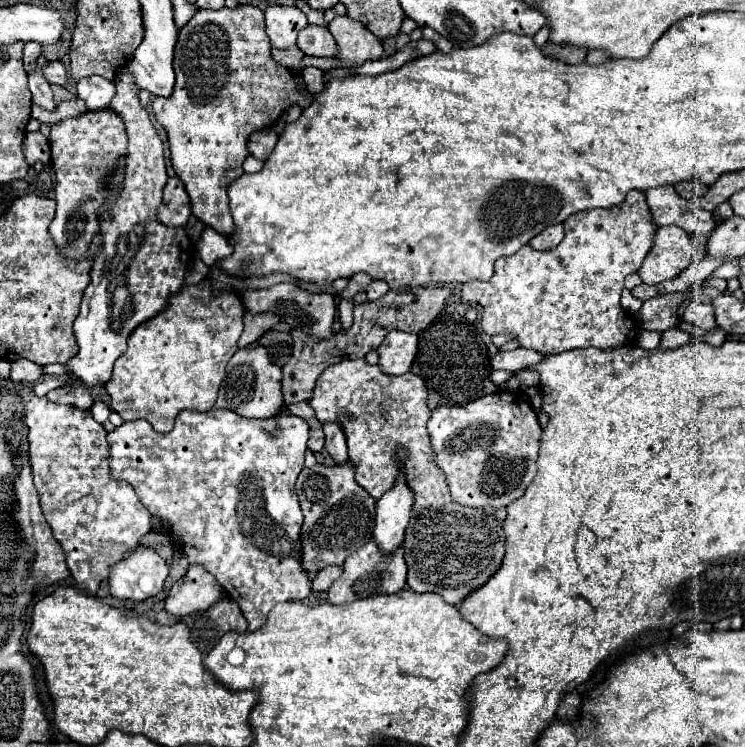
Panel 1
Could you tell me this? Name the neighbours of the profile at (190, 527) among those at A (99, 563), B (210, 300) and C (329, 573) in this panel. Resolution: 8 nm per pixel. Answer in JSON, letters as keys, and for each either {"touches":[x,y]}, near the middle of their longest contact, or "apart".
{"A":{"touches":[125,480]},"B":{"touches":[174,420]},"C":{"touches":[311,585]}}

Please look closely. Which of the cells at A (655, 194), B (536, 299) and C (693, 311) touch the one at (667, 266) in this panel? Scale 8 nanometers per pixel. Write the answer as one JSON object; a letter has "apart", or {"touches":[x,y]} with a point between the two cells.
{"A":{"touches":[679,227]},"B":{"touches":[648,250]},"C":"apart"}

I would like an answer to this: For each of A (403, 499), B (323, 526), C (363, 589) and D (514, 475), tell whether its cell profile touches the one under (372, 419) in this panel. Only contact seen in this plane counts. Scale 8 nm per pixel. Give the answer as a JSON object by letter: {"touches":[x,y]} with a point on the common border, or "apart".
{"A":{"touches":[412,502]},"B":{"touches":[358,482]},"C":{"touches":[405,564]},"D":{"touches":[444,472]}}

